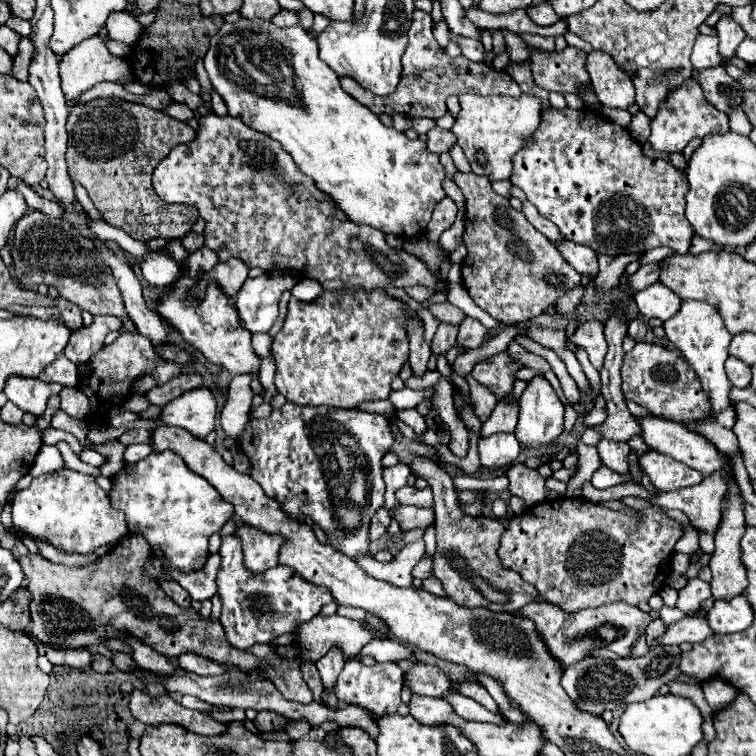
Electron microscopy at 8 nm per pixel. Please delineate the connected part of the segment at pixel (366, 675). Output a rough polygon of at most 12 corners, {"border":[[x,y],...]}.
{"border":[[346,662],[332,692],[342,706],[396,712],[404,672],[394,662]]}

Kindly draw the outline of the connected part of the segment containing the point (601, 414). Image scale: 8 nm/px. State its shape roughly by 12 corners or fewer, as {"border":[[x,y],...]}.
{"border":[[604,398],[594,400],[592,412],[584,424],[588,428],[602,424],[606,420]]}

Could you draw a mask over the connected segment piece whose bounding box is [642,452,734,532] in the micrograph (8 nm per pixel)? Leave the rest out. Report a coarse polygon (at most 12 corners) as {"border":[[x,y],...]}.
{"border":[[732,460],[700,484],[676,492],[642,492],[664,508],[680,508],[694,528],[714,532],[720,502],[734,478]]}

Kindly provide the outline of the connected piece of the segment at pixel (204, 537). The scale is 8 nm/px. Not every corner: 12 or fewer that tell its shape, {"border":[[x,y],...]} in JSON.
{"border":[[170,452],[124,464],[110,506],[162,568],[200,570],[232,504]]}

